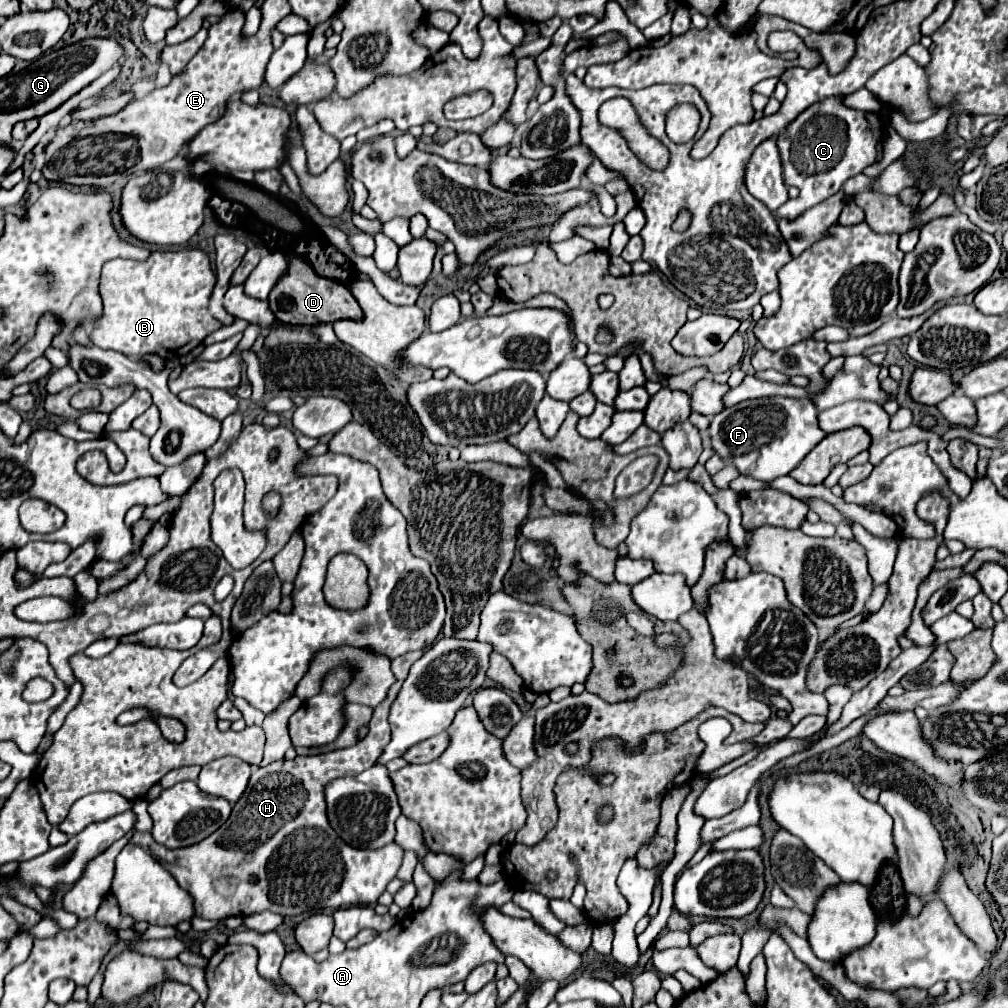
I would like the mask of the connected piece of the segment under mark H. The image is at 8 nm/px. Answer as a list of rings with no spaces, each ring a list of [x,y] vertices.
[[[400,682],[392,684],[384,702],[374,708],[374,716],[370,720],[368,736],[356,746],[318,754],[318,756],[296,756],[294,760],[278,760],[268,764],[266,768],[254,768],[246,792],[234,804],[230,818],[222,828],[204,838],[198,844],[188,848],[168,850],[158,844],[150,832],[134,832],[134,844],[148,844],[150,854],[174,876],[174,880],[188,890],[196,900],[196,916],[208,920],[222,920],[226,916],[250,916],[260,914],[262,910],[270,910],[282,916],[298,916],[306,912],[318,912],[326,908],[346,908],[346,906],[374,906],[380,894],[386,890],[388,882],[396,876],[404,850],[398,844],[388,844],[378,850],[358,850],[338,840],[326,820],[326,802],[324,802],[324,786],[344,776],[356,776],[368,768],[372,768],[382,754],[382,748],[390,742],[390,724],[388,710],[398,696]]]

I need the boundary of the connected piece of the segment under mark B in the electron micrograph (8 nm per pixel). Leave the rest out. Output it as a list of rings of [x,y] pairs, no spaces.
[[[186,248],[178,252],[152,252],[148,260],[110,260],[102,266],[100,276],[100,296],[102,296],[102,314],[92,326],[90,340],[98,348],[116,350],[132,358],[142,358],[144,354],[158,354],[164,360],[178,360],[186,356],[196,346],[204,342],[208,334],[222,328],[222,324],[210,316],[208,300],[212,296],[216,284],[216,276],[210,268],[208,254],[200,248]]]

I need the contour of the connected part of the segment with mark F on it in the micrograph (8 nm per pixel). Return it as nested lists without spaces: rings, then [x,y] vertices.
[[[788,396],[754,398],[724,408],[712,418],[708,434],[718,456],[732,460],[740,474],[764,482],[790,474],[796,464],[826,438],[826,432],[818,426],[818,408],[814,400]]]

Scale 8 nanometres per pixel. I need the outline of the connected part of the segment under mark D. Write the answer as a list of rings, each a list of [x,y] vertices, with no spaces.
[[[300,258],[290,260],[288,274],[274,286],[268,300],[276,320],[292,326],[320,326],[334,324],[338,320],[362,320],[362,308],[358,306],[352,292],[344,284],[336,284],[334,280],[318,276],[314,268],[310,268],[310,264]]]

